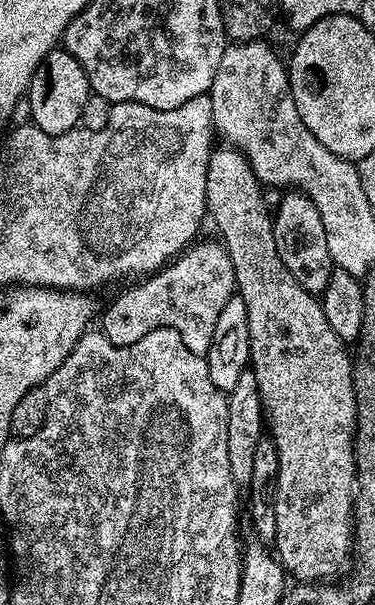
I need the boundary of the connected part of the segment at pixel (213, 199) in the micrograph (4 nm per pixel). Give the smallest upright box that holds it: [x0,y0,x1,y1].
[206,144,356,584]

